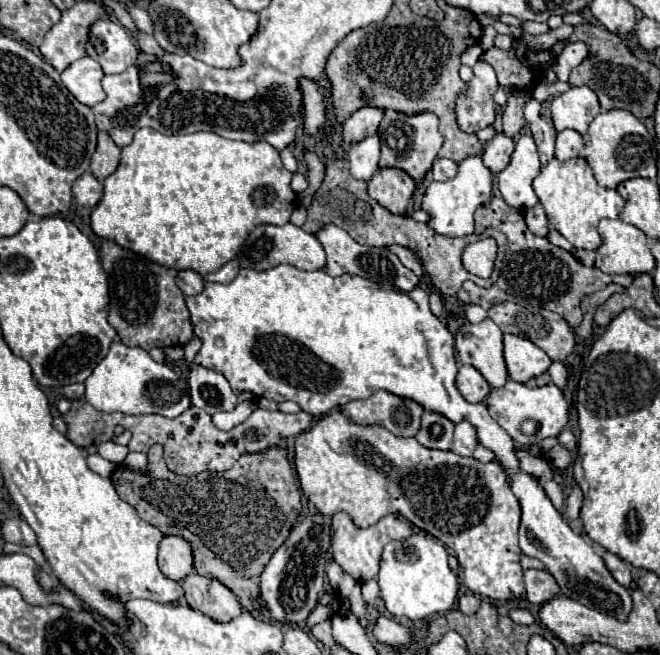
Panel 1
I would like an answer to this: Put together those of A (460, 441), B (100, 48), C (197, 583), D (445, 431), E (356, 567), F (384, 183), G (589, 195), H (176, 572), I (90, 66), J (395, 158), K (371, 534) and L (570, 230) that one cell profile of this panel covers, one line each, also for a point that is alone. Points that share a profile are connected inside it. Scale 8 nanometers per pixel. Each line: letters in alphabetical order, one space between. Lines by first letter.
A
B
C
D
E K
F
G L
H
I
J

